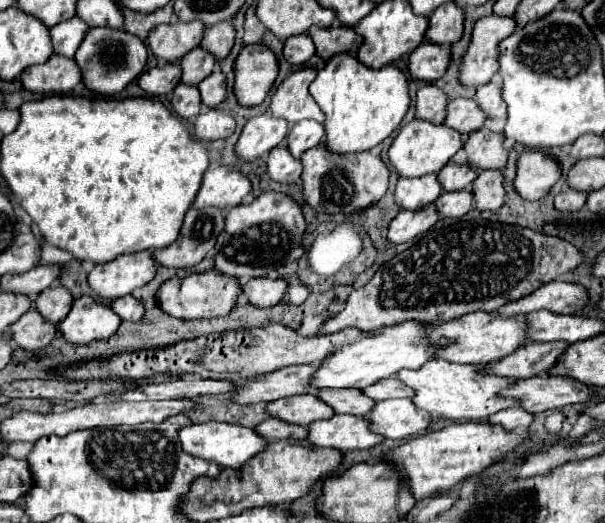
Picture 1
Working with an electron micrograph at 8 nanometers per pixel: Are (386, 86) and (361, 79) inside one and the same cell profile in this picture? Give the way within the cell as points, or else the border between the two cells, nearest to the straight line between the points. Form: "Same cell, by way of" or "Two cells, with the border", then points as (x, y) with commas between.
Same cell, by way of (362, 76)

